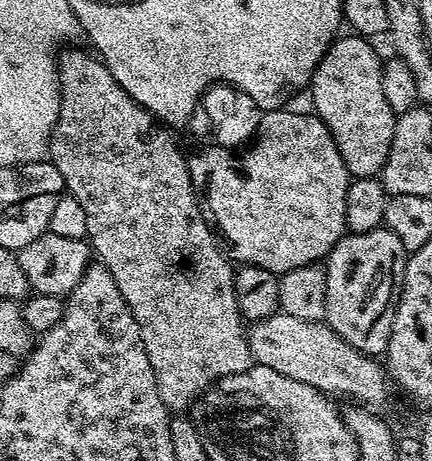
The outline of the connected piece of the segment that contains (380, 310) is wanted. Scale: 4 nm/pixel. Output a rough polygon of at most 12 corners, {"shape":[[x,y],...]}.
{"shape":[[385,228],[324,259],[331,330],[385,355],[408,251]]}

